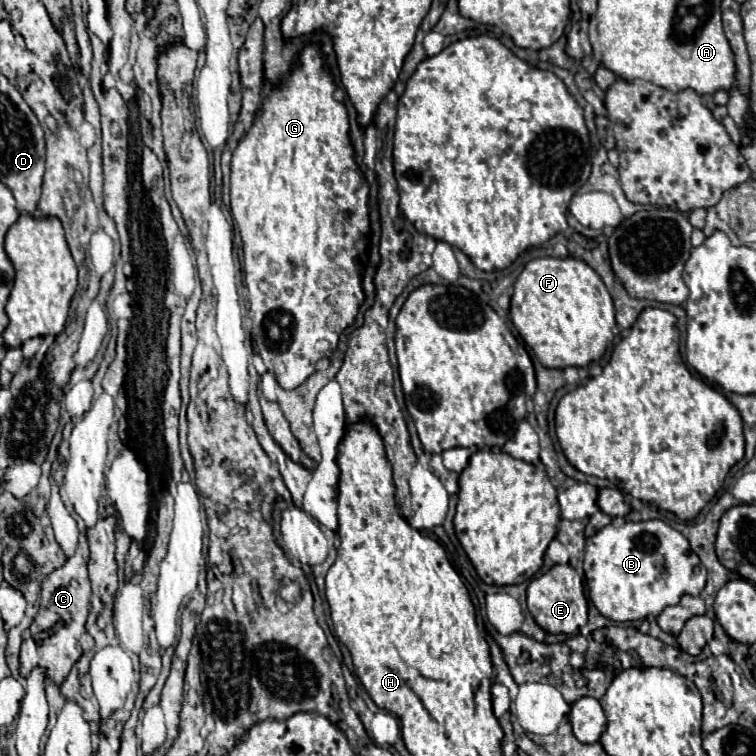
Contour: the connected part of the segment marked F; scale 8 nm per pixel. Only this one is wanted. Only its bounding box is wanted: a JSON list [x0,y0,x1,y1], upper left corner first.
[510,258,614,368]

